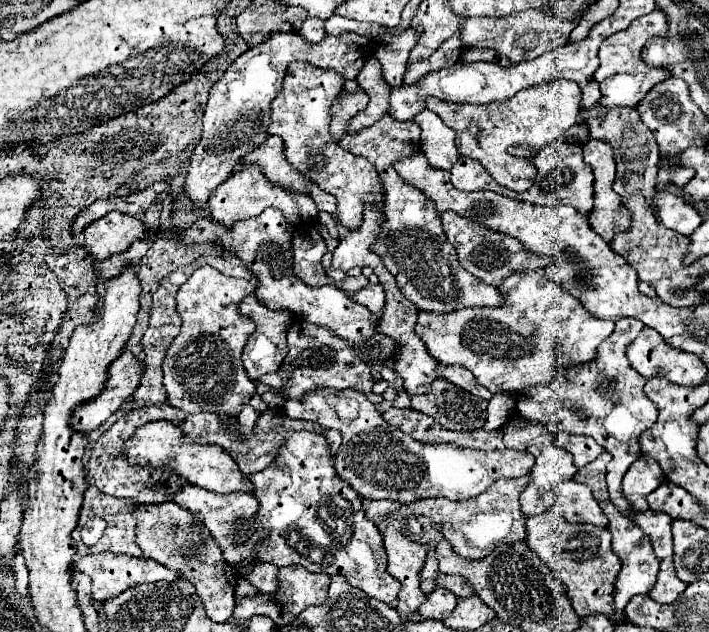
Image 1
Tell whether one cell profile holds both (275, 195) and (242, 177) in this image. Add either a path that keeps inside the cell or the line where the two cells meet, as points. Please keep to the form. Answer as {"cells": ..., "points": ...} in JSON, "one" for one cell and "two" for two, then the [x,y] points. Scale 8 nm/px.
{"cells":"one","points":[[255,195]]}

